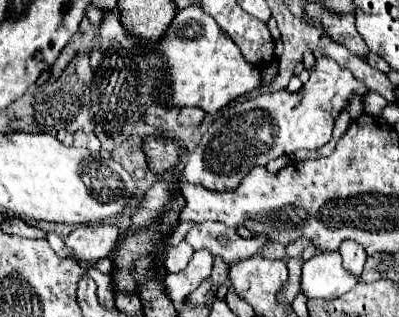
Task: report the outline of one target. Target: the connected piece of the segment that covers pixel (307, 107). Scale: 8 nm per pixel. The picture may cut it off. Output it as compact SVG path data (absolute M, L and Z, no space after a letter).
M314 53L314 57L316 57L316 65L310 71L308 83L304 83L300 91L288 93L284 89L284 91L276 91L276 93L266 93L266 95L258 95L254 99L232 103L224 111L220 111L220 115L214 119L214 123L204 133L196 151L188 157L188 163L182 171L182 175L190 183L200 183L212 191L232 191L244 179L244 175L256 165L266 165L270 159L276 159L282 155L292 155L298 149L320 149L322 145L326 145L332 137L334 119L342 113L346 99L352 93L364 95L368 89L364 87L362 81L354 79L354 75L348 69L342 69L336 61L332 61L320 53Z

